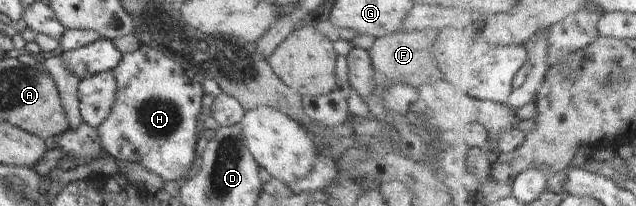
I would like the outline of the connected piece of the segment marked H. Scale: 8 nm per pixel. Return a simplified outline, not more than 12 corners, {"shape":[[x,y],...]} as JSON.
{"shape":[[144,43],[113,69],[104,151],[166,181],[196,164],[203,86]]}

